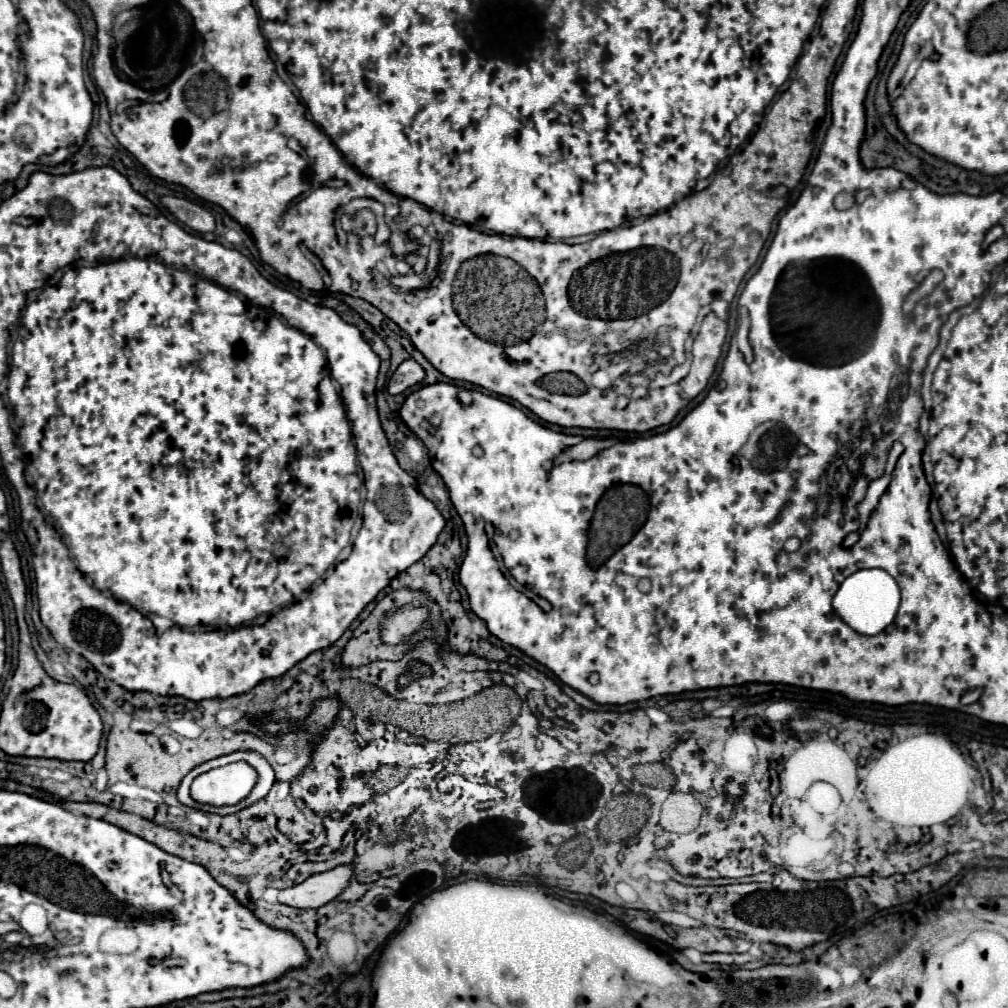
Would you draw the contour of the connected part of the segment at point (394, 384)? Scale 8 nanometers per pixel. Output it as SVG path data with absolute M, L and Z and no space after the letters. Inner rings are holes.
M408 358L408 360L404 360L404 362L396 368L396 372L390 376L386 388L388 388L390 394L402 394L404 390L408 390L410 386L414 386L414 384L420 382L422 378L424 378L422 366L420 366L416 360Z

